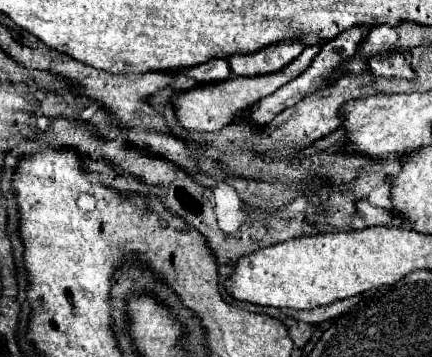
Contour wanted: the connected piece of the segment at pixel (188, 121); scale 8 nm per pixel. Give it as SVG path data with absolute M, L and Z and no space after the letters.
M320 45L306 47L290 65L286 65L278 73L258 75L258 77L236 77L236 75L232 75L232 77L228 77L222 83L196 85L190 91L174 93L172 95L172 107L176 111L178 125L184 127L186 131L200 131L200 133L204 133L204 131L220 131L222 127L232 123L238 117L238 113L242 113L248 107L252 107L260 97L266 97L266 95L274 93L276 89L280 89L282 85L286 85L288 81L292 81L300 73L304 73L310 67L312 57L318 53L318 49L320 49Z

